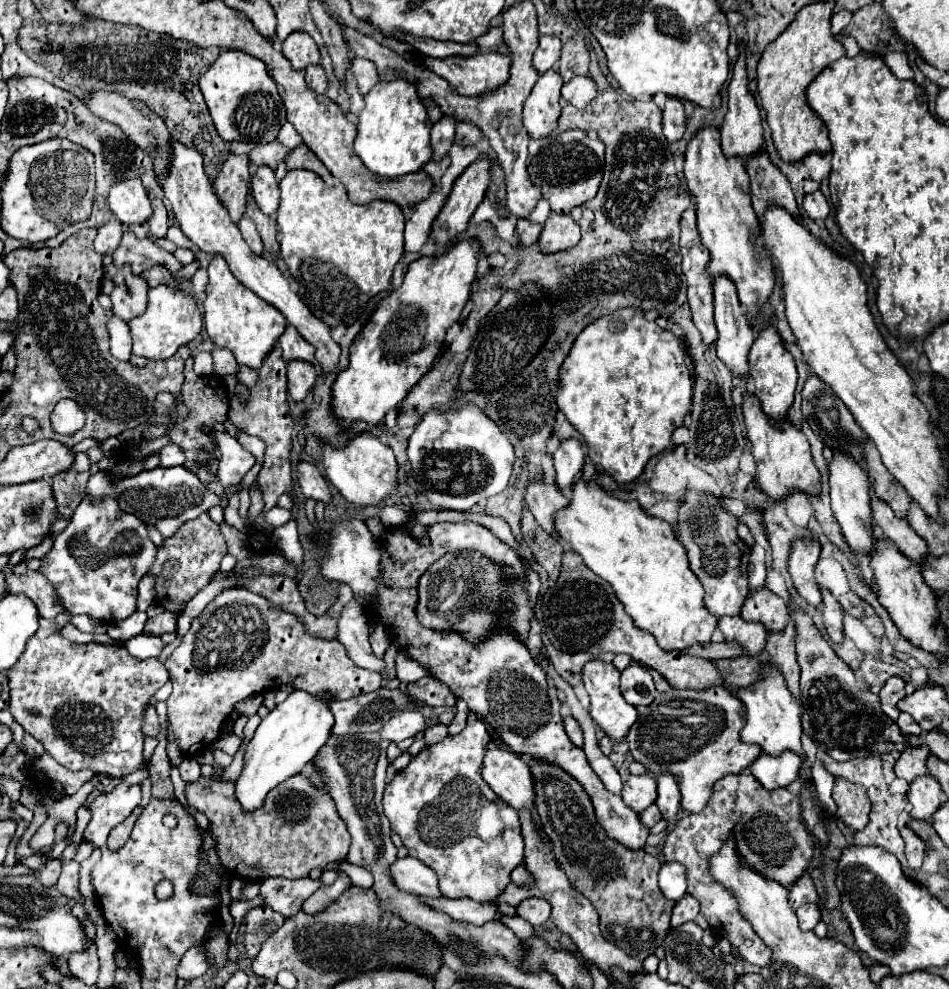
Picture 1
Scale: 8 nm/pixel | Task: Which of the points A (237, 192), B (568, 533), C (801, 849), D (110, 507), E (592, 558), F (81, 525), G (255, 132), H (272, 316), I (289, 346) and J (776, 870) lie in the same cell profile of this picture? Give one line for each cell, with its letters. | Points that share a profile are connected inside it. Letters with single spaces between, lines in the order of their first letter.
A
B E
C J
D F
G
H
I

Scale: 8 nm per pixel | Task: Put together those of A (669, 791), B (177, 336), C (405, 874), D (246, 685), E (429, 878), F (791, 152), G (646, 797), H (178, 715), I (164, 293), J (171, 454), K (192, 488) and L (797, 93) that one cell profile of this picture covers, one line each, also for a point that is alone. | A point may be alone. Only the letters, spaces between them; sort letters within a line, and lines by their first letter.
A
B I
C E
D H
F L
G
J
K

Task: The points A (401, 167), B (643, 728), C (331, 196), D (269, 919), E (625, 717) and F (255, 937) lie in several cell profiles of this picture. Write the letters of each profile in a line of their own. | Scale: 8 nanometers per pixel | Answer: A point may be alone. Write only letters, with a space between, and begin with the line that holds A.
A
B
C
D F
E

